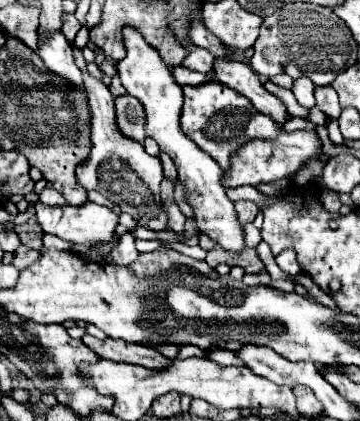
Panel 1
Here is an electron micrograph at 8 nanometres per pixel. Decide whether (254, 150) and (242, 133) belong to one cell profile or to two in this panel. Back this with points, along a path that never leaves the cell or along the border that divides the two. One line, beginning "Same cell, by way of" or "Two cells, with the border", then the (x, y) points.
Two cells, with the border (224, 172), (230, 171), (231, 159), (233, 155), (236, 155), (241, 150), (241, 147), (255, 139), (272, 141), (274, 138), (277, 138), (280, 130)

